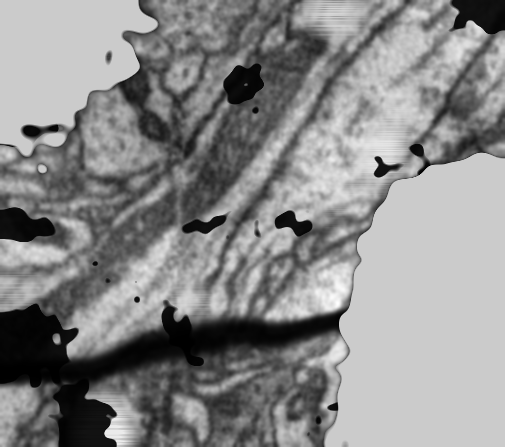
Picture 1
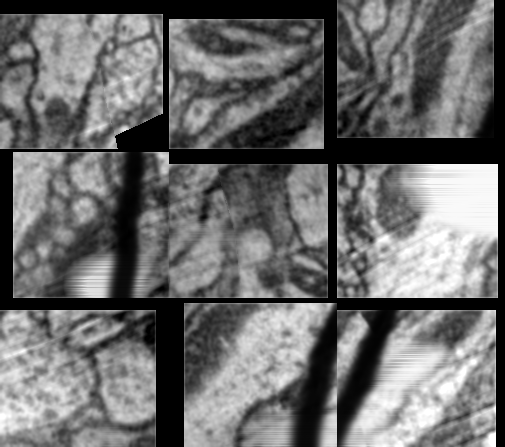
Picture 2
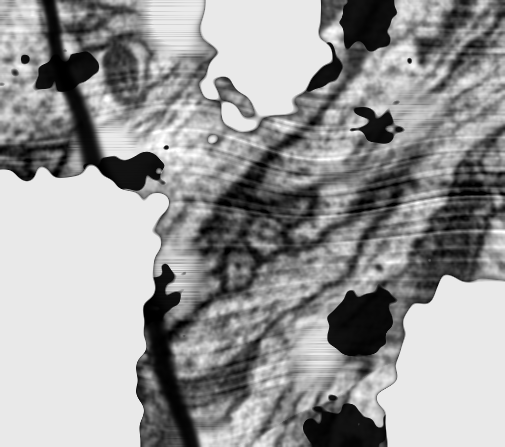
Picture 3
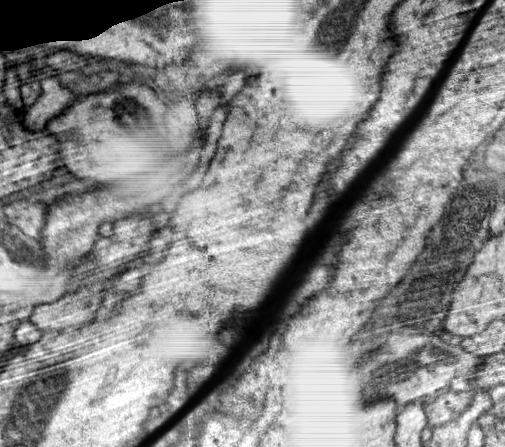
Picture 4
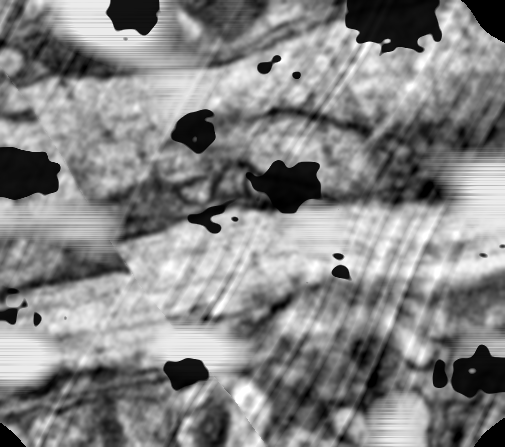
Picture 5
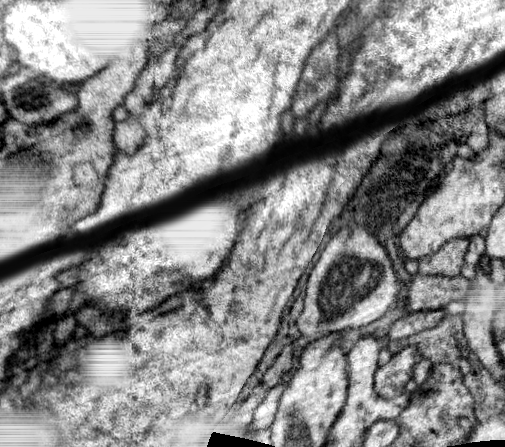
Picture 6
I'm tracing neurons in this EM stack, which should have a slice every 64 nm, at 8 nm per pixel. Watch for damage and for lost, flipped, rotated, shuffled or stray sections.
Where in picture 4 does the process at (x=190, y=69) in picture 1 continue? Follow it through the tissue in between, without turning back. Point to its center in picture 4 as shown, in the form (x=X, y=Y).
(x=183, y=115)

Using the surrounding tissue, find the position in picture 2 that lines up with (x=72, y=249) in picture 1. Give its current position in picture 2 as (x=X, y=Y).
(x=296, y=65)

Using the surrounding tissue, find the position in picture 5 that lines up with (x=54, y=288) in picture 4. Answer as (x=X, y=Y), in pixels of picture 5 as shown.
(x=388, y=361)

